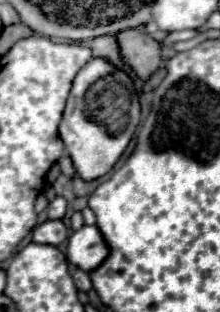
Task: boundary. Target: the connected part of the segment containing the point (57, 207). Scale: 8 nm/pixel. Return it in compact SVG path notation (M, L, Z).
M53 197L49 201L49 207L47 207L47 215L49 219L61 219L65 215L65 199L63 197Z

